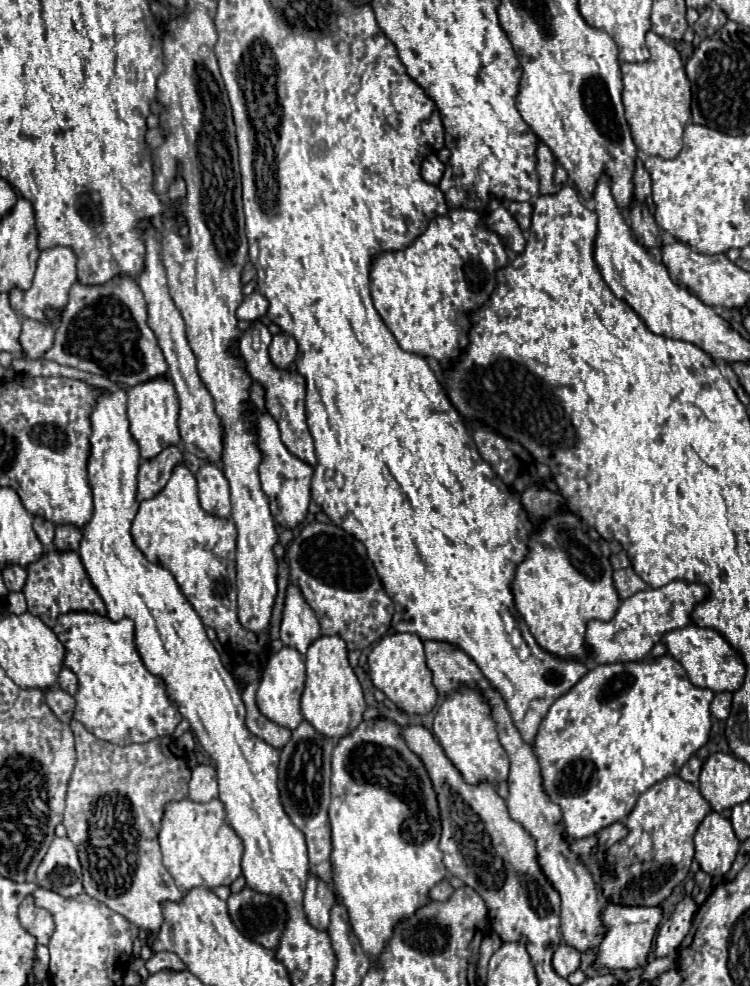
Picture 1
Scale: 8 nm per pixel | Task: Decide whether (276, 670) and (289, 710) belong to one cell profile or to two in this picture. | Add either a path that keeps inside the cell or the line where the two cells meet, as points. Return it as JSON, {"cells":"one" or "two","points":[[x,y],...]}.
{"cells":"one","points":[[287,697]]}

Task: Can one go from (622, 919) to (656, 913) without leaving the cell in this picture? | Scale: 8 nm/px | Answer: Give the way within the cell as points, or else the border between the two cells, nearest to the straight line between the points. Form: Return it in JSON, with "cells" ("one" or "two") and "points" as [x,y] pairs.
{"cells":"one","points":[[619,918],[636,914]]}

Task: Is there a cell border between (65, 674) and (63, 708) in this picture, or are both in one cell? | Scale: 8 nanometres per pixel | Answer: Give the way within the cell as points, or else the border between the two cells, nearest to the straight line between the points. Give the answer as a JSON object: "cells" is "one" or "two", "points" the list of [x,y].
{"cells":"two","points":[[57,685],[60,688],[62,688],[62,690],[65,690],[66,692],[68,692],[68,694],[71,694],[74,697]]}

